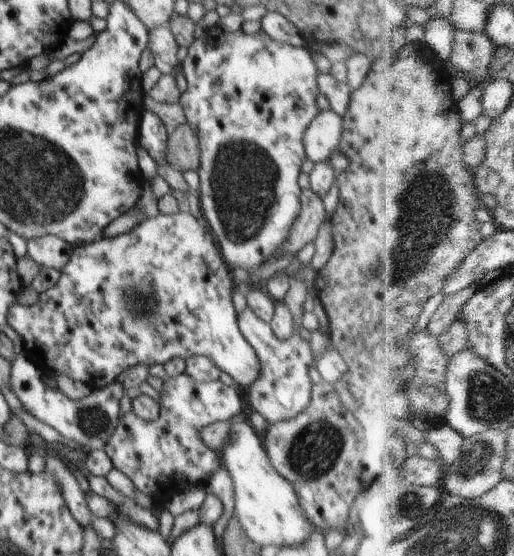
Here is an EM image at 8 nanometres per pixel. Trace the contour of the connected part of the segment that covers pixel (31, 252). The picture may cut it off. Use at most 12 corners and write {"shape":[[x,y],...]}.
{"shape":[[57,235],[27,241],[38,265],[63,270],[74,246]]}

